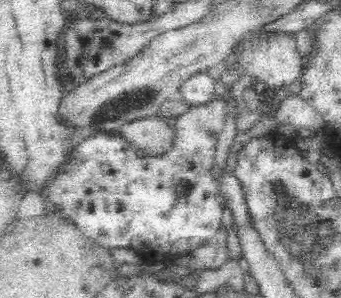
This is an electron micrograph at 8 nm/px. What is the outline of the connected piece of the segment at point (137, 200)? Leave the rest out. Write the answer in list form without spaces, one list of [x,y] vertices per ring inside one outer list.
[[[221,99],[212,102],[212,104],[204,104],[204,106],[194,106],[188,109],[186,114],[183,114],[177,118],[177,122],[173,130],[173,139],[166,152],[158,153],[154,156],[140,156],[131,147],[127,140],[124,140],[121,136],[109,132],[97,132],[92,136],[85,138],[70,148],[69,152],[61,160],[61,163],[57,166],[57,169],[50,176],[46,182],[48,188],[47,196],[52,202],[60,204],[64,214],[68,214],[70,218],[85,232],[86,236],[92,239],[96,239],[103,247],[124,247],[133,248],[136,252],[143,254],[154,254],[154,258],[158,260],[160,256],[158,254],[164,254],[162,258],[164,260],[170,260],[174,262],[176,258],[180,256],[188,256],[194,252],[194,250],[200,250],[202,246],[208,244],[218,232],[222,229],[222,214],[224,214],[225,202],[221,192],[219,192],[219,186],[209,174],[209,166],[214,163],[214,150],[218,141],[218,135],[221,133],[221,128],[224,124],[224,119],[227,114],[226,103]]]

